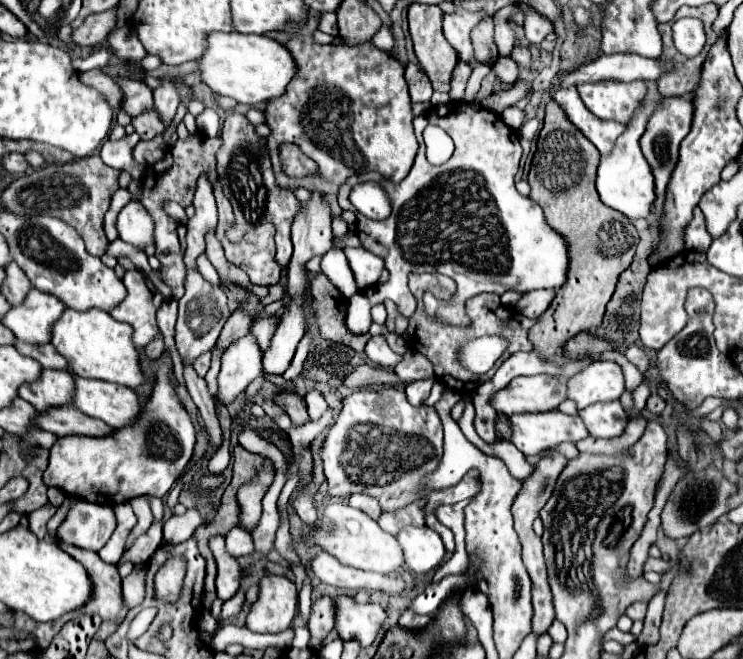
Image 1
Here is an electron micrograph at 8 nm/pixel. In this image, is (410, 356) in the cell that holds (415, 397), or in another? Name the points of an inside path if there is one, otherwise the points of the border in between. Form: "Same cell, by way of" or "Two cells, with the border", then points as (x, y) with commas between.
Two cells, with the border (404, 385), (408, 385), (409, 383), (415, 382), (416, 380), (434, 377)

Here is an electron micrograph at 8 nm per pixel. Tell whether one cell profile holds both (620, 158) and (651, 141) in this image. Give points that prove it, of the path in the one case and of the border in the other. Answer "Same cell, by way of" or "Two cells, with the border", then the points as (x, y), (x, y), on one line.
Two cells, with the border (652, 216), (653, 205), (656, 201), (655, 178), (648, 161), (642, 154), (639, 141), (645, 132), (649, 117), (657, 108), (660, 97)

